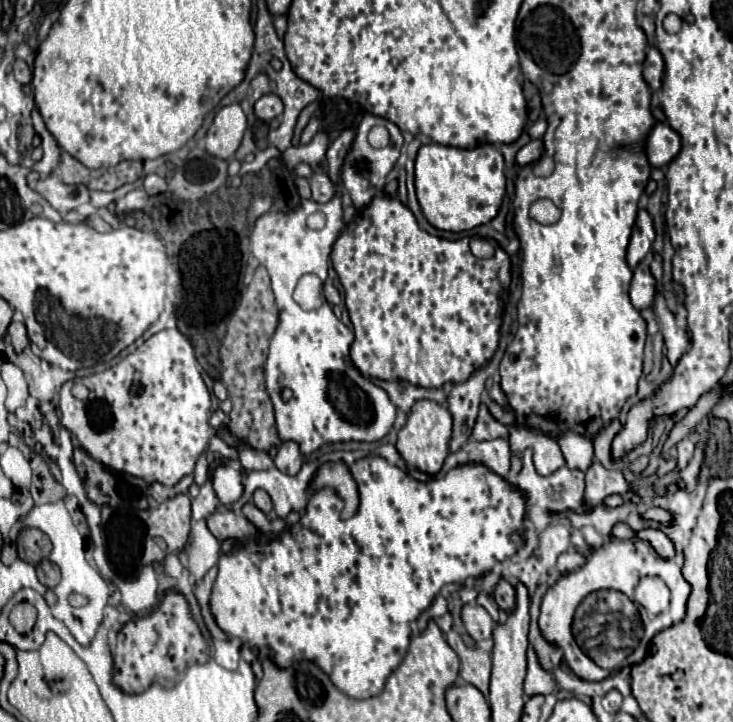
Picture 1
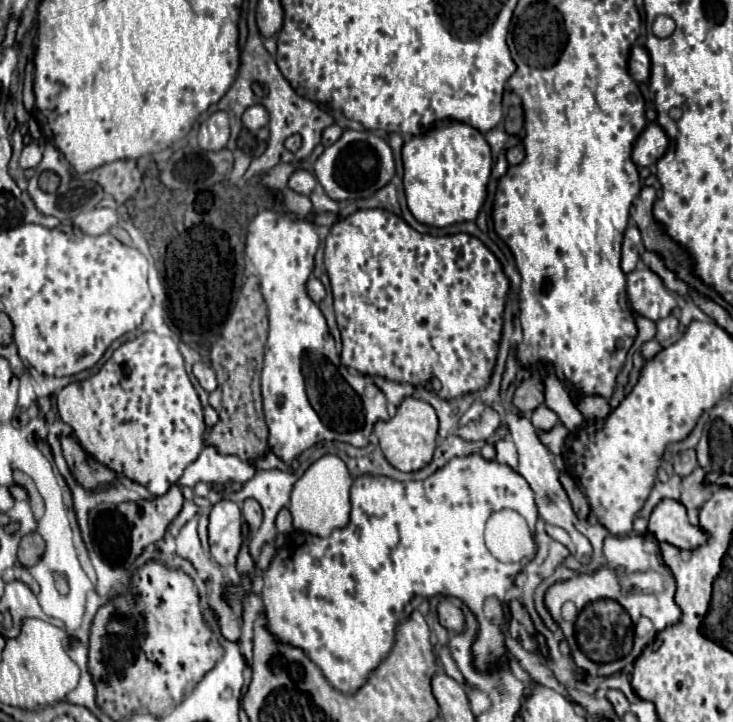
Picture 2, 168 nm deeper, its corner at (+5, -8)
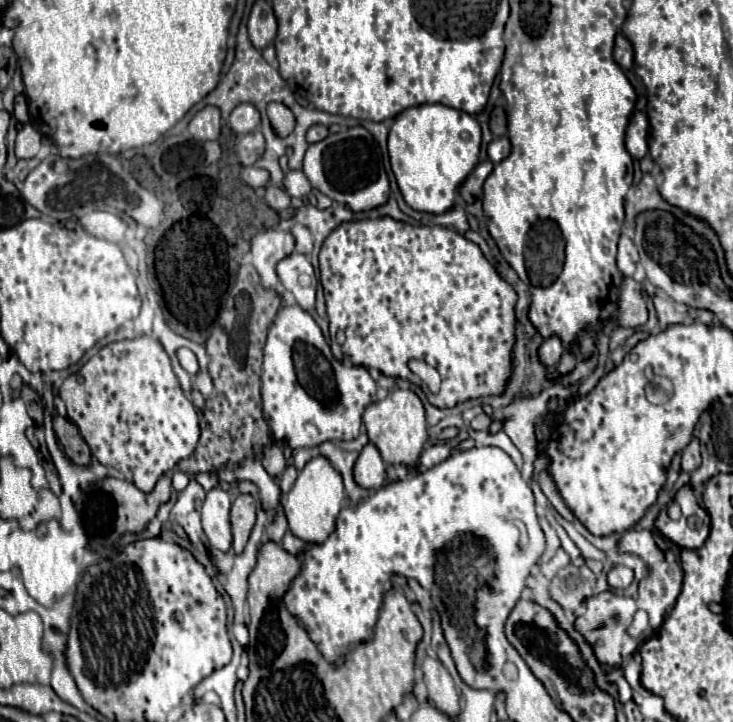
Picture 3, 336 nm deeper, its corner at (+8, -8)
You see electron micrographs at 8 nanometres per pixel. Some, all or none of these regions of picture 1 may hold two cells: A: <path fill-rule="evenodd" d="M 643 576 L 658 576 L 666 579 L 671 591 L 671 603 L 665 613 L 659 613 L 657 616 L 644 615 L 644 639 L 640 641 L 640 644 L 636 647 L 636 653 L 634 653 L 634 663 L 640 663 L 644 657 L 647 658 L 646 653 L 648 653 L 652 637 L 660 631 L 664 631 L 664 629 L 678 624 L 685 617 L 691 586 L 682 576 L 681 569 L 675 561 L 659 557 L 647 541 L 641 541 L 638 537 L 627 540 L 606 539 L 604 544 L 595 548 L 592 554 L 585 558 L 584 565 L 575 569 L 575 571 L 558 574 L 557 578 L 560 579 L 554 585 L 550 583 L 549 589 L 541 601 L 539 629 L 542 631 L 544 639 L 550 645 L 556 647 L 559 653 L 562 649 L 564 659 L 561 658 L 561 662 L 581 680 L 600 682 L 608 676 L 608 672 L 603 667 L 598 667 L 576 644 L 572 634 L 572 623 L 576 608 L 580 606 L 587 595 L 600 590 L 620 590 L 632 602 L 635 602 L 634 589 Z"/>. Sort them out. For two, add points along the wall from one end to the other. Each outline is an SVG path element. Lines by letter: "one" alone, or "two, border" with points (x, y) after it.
A: one

